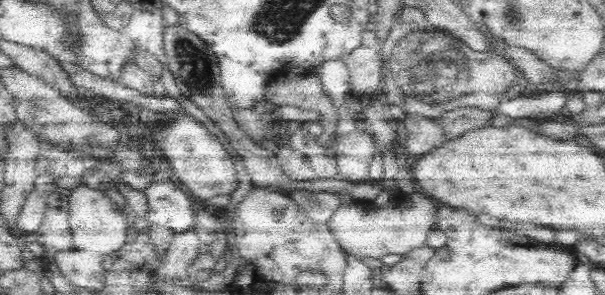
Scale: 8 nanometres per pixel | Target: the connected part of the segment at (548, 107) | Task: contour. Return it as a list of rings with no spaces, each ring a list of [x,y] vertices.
[[[532,92],[515,99],[501,98],[495,107],[496,113],[509,115],[514,119],[529,117],[529,119],[543,119],[557,115],[564,111],[564,95],[560,92],[547,92],[536,96]]]

